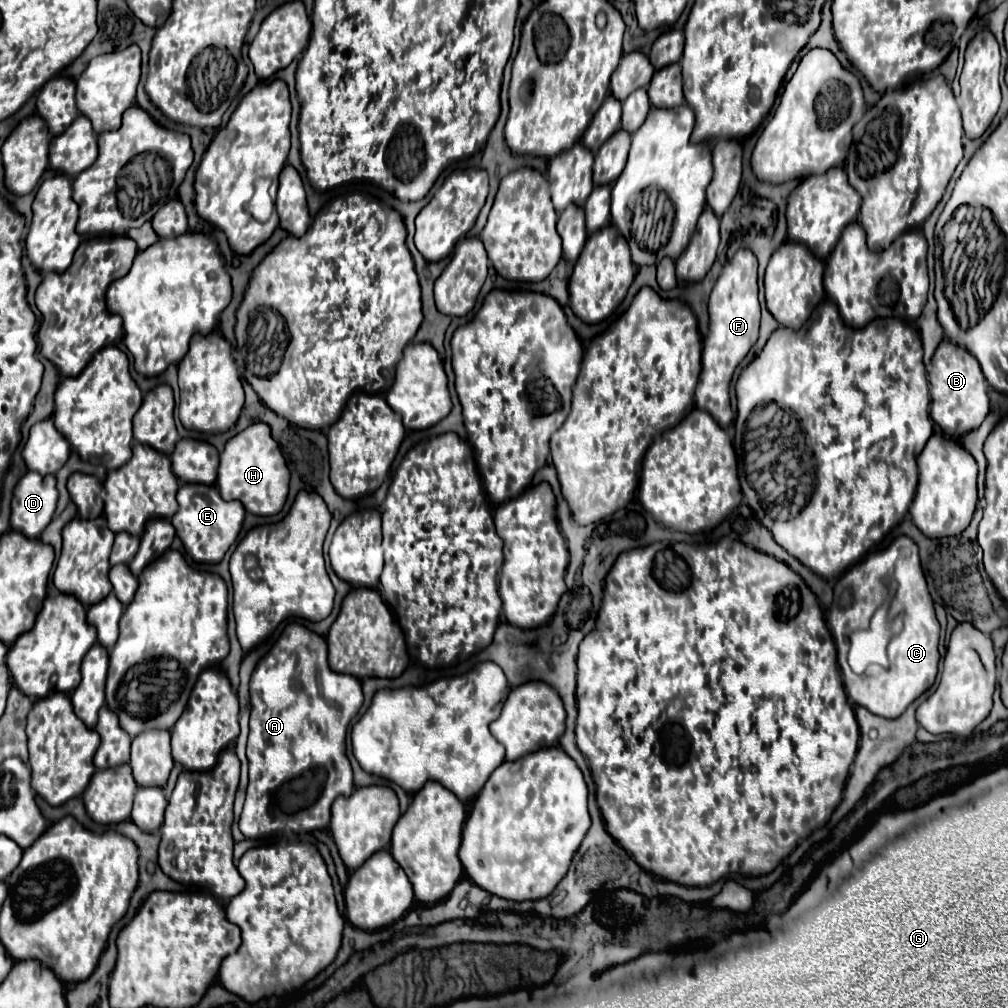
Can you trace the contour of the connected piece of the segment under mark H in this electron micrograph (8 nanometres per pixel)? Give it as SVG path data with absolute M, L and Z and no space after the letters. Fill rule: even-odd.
M255 422L227 442L221 454L217 490L223 500L239 500L245 510L255 516L273 516L283 510L289 492L289 476L289 468L279 444L271 438L269 426Z

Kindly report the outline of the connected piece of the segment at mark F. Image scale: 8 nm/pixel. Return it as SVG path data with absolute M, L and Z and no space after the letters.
M749 248L737 254L723 266L709 300L709 334L703 346L703 372L695 392L695 406L711 412L711 416L727 428L733 420L729 386L735 368L747 356L759 338L759 300L757 300L757 258Z

